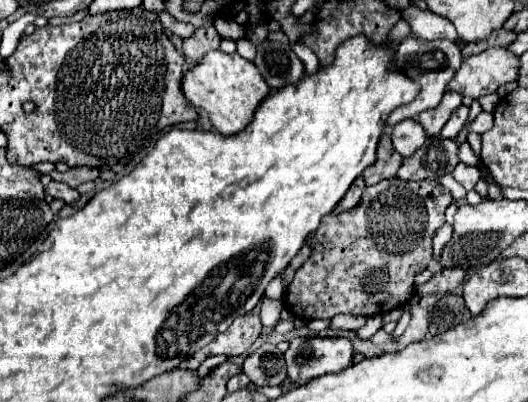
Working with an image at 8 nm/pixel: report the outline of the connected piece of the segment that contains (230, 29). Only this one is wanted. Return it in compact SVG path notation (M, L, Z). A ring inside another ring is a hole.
M218 17L214 24L218 34L224 38L231 38L238 41L245 35L244 27L236 23L235 21L225 17Z

